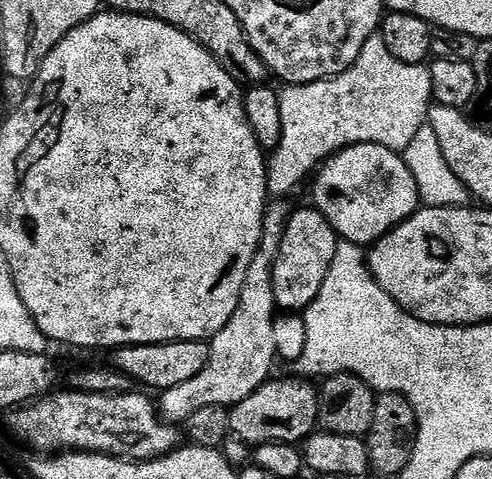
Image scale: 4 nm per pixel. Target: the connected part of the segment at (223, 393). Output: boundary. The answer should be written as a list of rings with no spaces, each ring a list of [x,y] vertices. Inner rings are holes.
[[[273,200],[266,205],[263,216],[263,232],[259,240],[259,248],[251,260],[251,268],[247,268],[247,277],[243,279],[243,288],[239,292],[239,304],[235,312],[231,312],[231,320],[223,324],[223,328],[214,334],[209,342],[209,359],[199,372],[199,376],[186,380],[183,384],[175,384],[175,388],[164,391],[159,398],[159,413],[167,422],[184,424],[190,416],[199,412],[199,408],[215,408],[223,406],[232,408],[238,406],[247,396],[251,396],[264,382],[270,381],[273,370],[273,361],[278,361],[278,354],[275,342],[275,324],[279,317],[279,307],[275,300],[275,288],[273,287],[273,265],[279,252],[279,244],[283,244],[283,232],[285,223],[288,222],[291,213],[291,206],[288,201]]]

